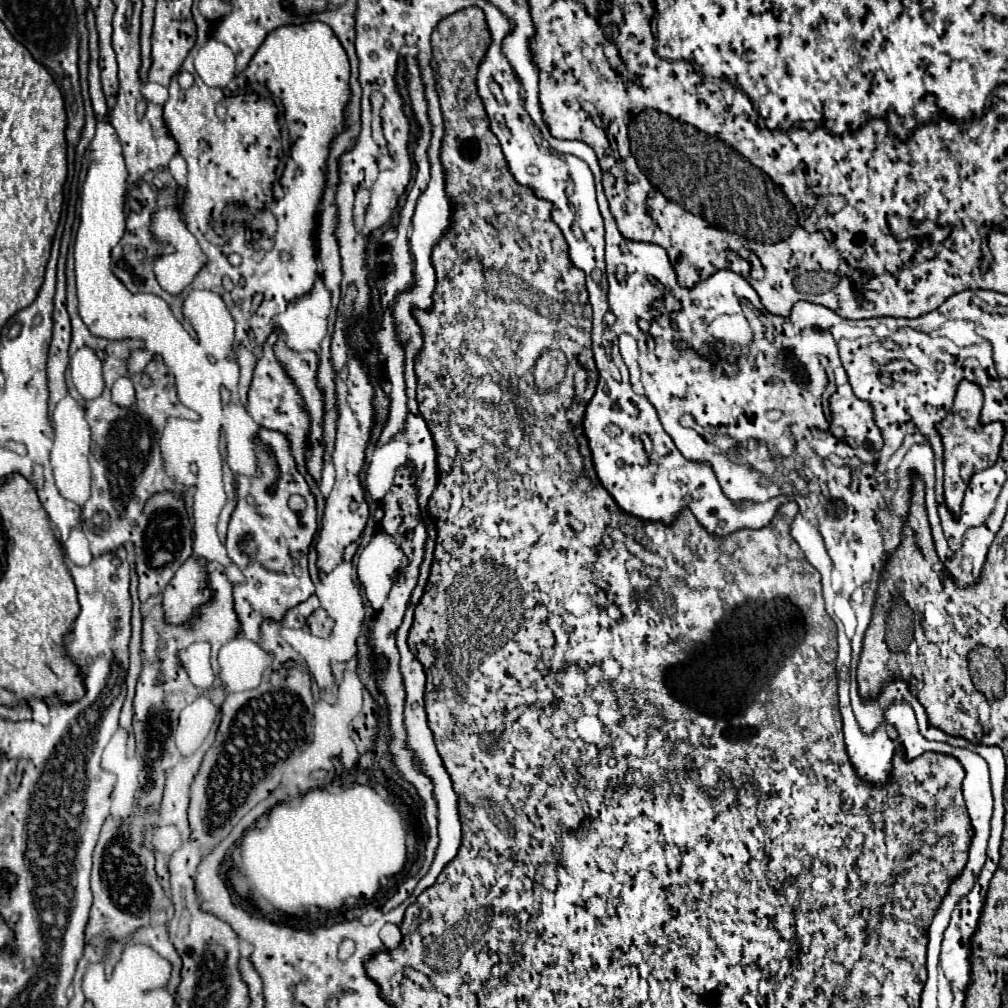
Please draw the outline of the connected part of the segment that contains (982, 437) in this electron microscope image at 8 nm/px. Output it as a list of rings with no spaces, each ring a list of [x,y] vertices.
[[[961,381],[959,389],[957,389],[955,405],[947,413],[947,417],[937,425],[937,429],[943,437],[944,446],[944,498],[949,509],[953,511],[953,515],[959,515],[959,511],[961,511],[961,501],[963,501],[963,493],[967,489],[969,479],[977,471],[991,467],[999,457],[999,449],[1001,449],[1003,433],[1005,433],[1003,425],[1001,423],[981,425],[981,421],[979,421],[981,405],[983,405],[981,389],[975,383]]]

